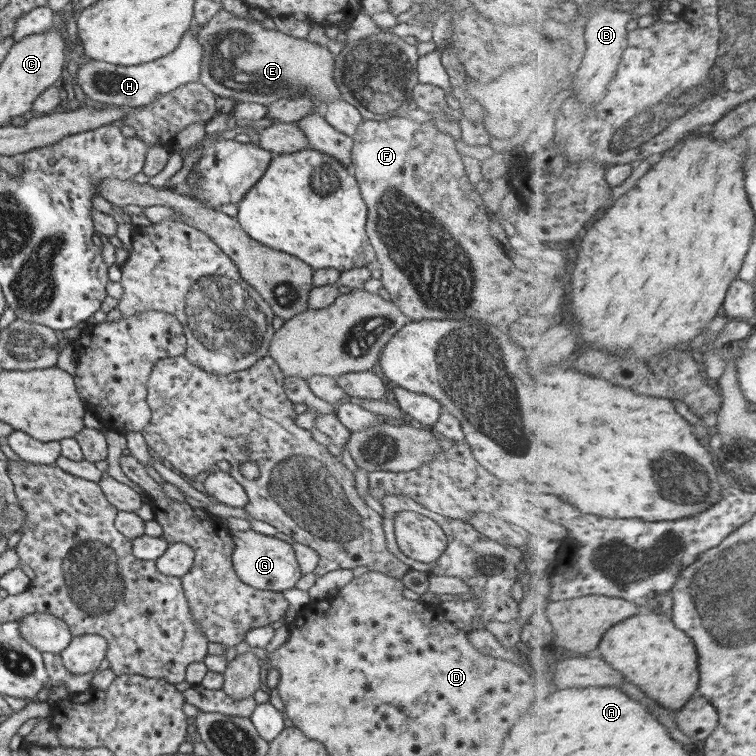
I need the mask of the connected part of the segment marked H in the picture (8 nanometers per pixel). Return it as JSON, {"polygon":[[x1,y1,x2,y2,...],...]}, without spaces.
{"polygon":[[191,27,181,38,179,45,166,56,134,66,117,66,103,61,87,60,79,65,75,72,74,84,79,86,89,100,114,105,115,107,142,107,159,99,165,94,189,82,197,82,201,72,200,45,194,40,194,34,201,27]]}

